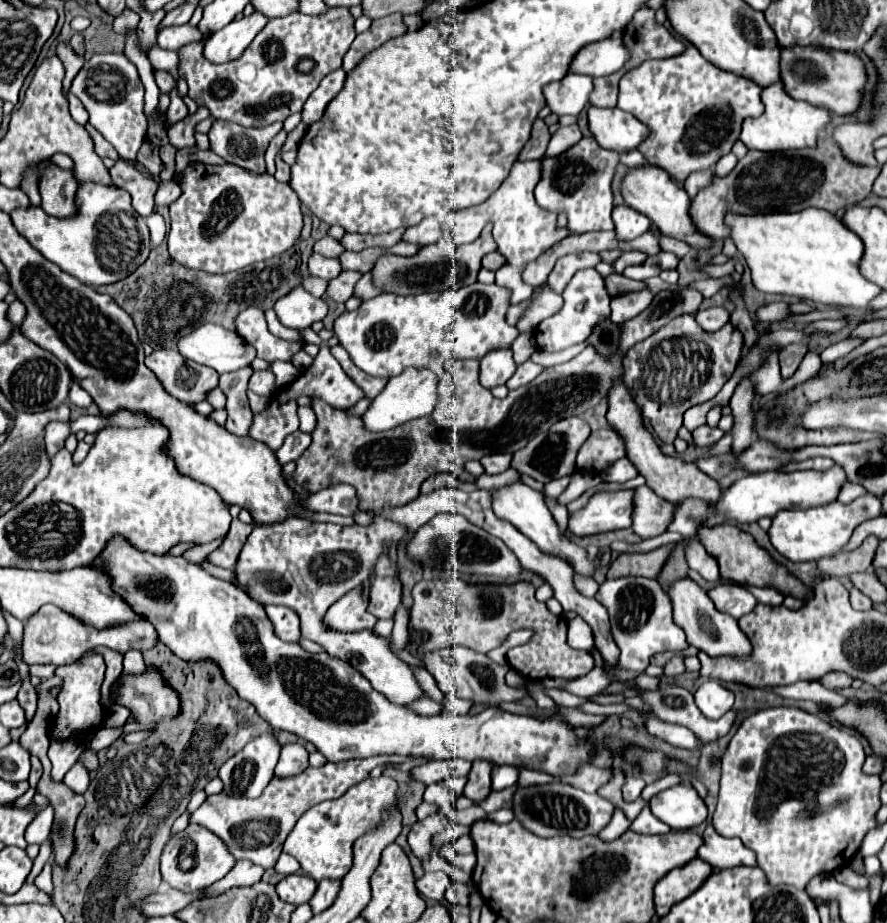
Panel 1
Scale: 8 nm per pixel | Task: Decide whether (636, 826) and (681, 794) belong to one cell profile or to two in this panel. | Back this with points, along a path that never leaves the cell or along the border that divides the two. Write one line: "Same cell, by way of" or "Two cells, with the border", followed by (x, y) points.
Two cells, with the border (648, 805), (651, 807), (651, 812), (661, 822), (670, 826), (672, 831)

